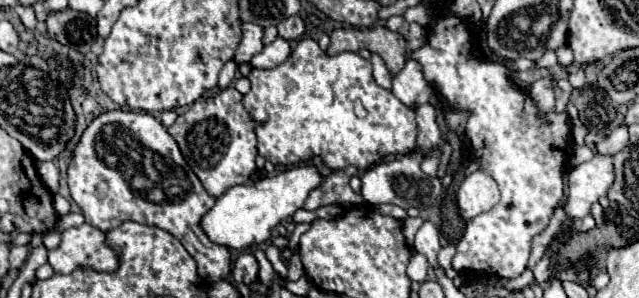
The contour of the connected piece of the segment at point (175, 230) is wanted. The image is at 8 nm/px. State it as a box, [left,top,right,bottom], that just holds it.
[68,110,232,282]

